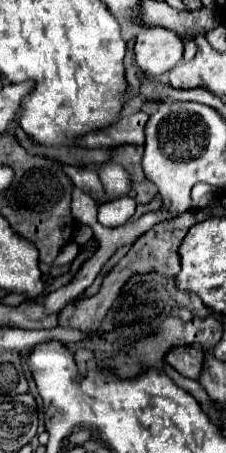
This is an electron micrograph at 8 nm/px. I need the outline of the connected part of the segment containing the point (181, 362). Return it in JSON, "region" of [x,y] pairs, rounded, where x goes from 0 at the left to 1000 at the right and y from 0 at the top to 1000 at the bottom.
{"region":[[[805,762],[761,766],[761,775],[726,788],[796,828],[867,837],[885,828],[885,797],[903,792],[903,779],[867,762]]]}

